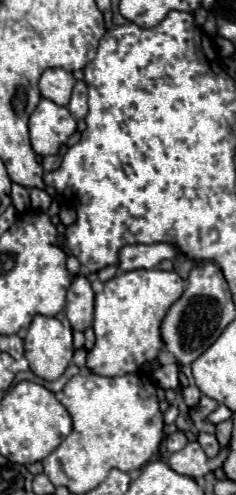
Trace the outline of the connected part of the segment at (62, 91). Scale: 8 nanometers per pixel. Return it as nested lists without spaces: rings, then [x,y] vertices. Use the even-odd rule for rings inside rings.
[[[46,69],[40,77],[42,97],[54,101],[56,105],[68,105],[72,89],[74,89],[74,77],[64,69]]]

